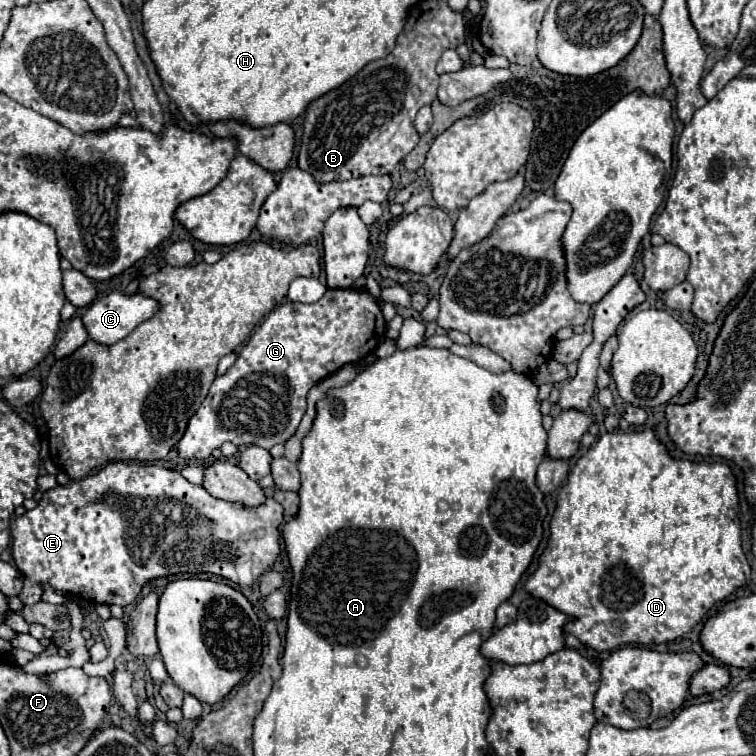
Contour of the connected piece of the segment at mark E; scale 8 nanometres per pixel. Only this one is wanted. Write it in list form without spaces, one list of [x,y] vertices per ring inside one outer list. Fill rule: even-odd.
[[[114,461],[71,485],[59,485],[43,493],[43,499],[35,509],[15,519],[11,551],[17,569],[27,581],[51,585],[57,591],[89,603],[125,607],[137,599],[141,587],[149,579],[175,573],[215,573],[241,587],[251,587],[279,557],[281,521],[283,507],[271,497],[257,507],[245,507],[211,497],[203,487],[189,483],[179,471]]]

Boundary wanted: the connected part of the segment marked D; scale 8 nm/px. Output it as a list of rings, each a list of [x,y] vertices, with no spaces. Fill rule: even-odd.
[[[649,427],[643,431],[633,433],[605,433],[601,435],[593,447],[575,463],[573,473],[569,473],[567,483],[561,487],[557,495],[557,509],[551,519],[551,537],[547,549],[539,561],[537,571],[527,579],[525,589],[551,607],[573,615],[575,621],[565,625],[565,631],[575,635],[581,643],[589,645],[595,651],[613,651],[623,643],[637,643],[637,645],[659,645],[673,641],[687,631],[691,631],[703,615],[713,607],[715,601],[729,597],[737,591],[751,575],[751,567],[741,549],[741,523],[739,523],[739,493],[737,493],[737,479],[727,463],[695,463],[687,459],[675,459],[669,455],[669,449],[659,441],[657,433]]]

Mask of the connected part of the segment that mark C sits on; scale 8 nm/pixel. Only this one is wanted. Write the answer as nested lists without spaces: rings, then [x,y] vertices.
[[[113,291],[107,297],[95,301],[93,305],[89,305],[85,309],[85,313],[81,315],[81,319],[83,319],[83,327],[87,329],[87,335],[89,335],[91,341],[97,341],[99,345],[113,345],[113,343],[121,341],[123,337],[127,337],[139,323],[153,317],[153,313],[157,309],[159,309],[159,303],[149,299],[149,297],[123,295],[119,291]]]

